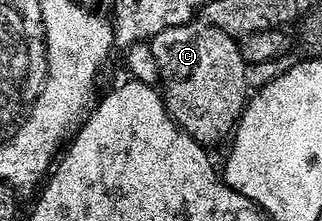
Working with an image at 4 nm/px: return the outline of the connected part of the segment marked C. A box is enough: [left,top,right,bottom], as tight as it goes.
[150,24,246,140]

